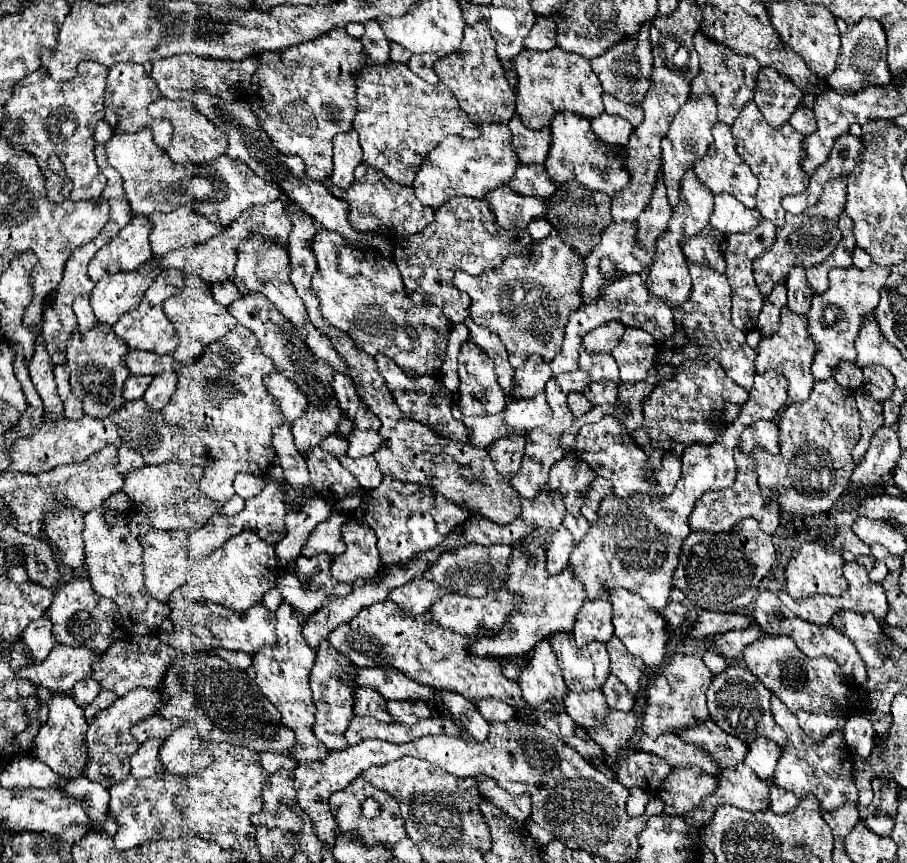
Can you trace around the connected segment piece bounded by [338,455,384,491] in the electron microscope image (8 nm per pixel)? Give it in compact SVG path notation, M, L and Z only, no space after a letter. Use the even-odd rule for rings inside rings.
M344 455L344 457L338 457L338 461L358 479L358 483L362 485L362 489L366 489L366 491L374 489L384 479L384 475L380 473L378 463L375 461L373 455L357 459L350 459L348 455Z

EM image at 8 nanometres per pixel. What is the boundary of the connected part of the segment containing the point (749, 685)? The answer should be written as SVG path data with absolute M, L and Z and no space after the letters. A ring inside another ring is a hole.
M732 663L720 677L716 677L708 689L708 711L710 719L716 721L724 731L736 735L744 743L752 743L756 737L766 737L778 743L780 747L786 745L786 735L780 727L776 727L776 721L770 711L770 691L764 687L764 683L754 677L746 665Z

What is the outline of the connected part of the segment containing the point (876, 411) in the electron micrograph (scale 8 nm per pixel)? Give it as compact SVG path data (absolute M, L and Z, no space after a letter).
M862 397L862 401L858 401L858 409L860 409L860 441L856 443L856 447L852 449L852 457L858 463L862 459L862 455L866 455L872 433L876 433L876 429L880 429L884 425L884 415L882 415L882 403L876 401L874 397Z

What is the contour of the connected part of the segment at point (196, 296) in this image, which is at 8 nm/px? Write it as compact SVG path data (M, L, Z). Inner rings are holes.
M194 273L186 275L186 289L182 293L178 293L176 297L170 297L164 307L168 309L168 317L172 317L172 323L176 325L179 342L174 351L174 359L180 363L188 363L188 361L196 361L200 357L200 353L212 343L222 339L228 329L232 329L232 325L236 325L236 321L232 321L232 315L228 313L226 307L218 305L212 299L212 291L210 285L200 281Z

